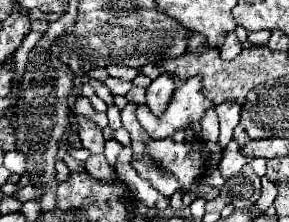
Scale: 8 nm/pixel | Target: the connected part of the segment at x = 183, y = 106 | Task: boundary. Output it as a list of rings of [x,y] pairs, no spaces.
[[[188,79],[176,89],[168,109],[158,117],[152,115],[146,105],[140,105],[136,109],[136,117],[142,117],[144,131],[152,139],[164,139],[172,137],[174,131],[186,129],[192,123],[200,121],[204,111],[212,107],[212,103],[202,95],[200,89],[202,89],[200,79]]]

